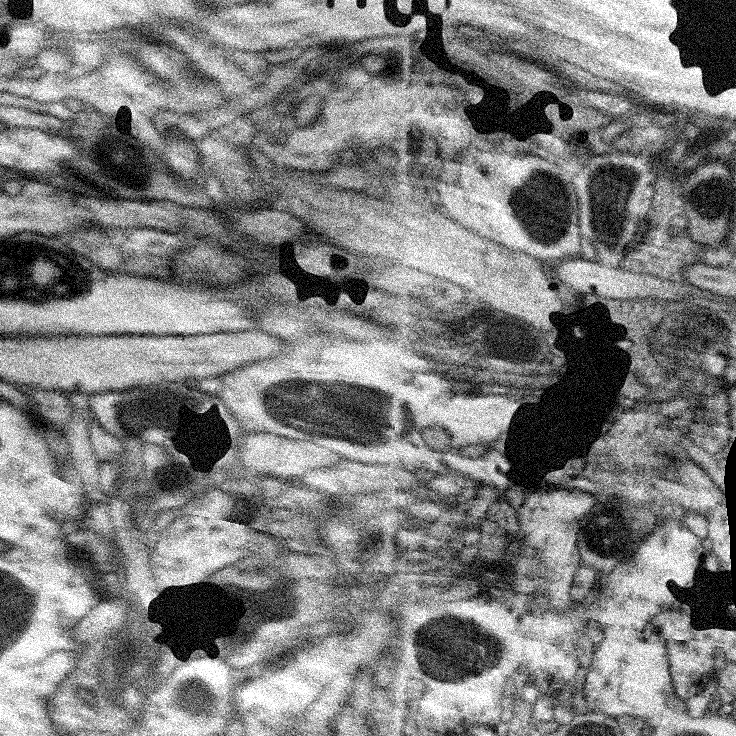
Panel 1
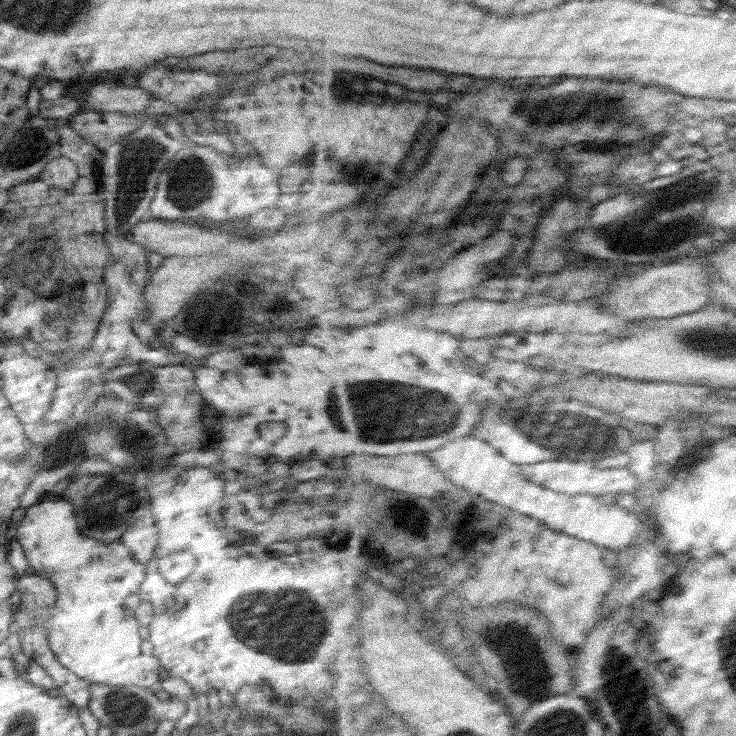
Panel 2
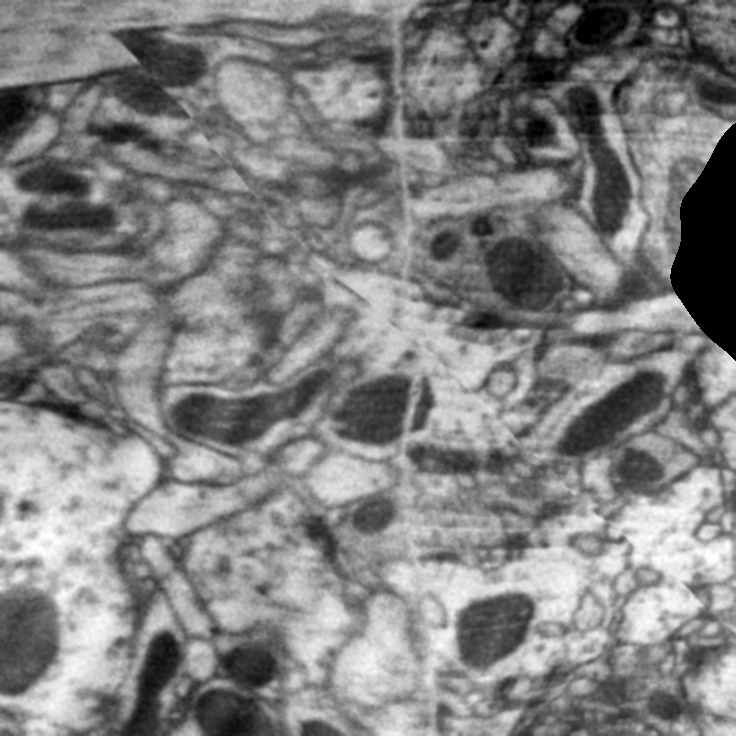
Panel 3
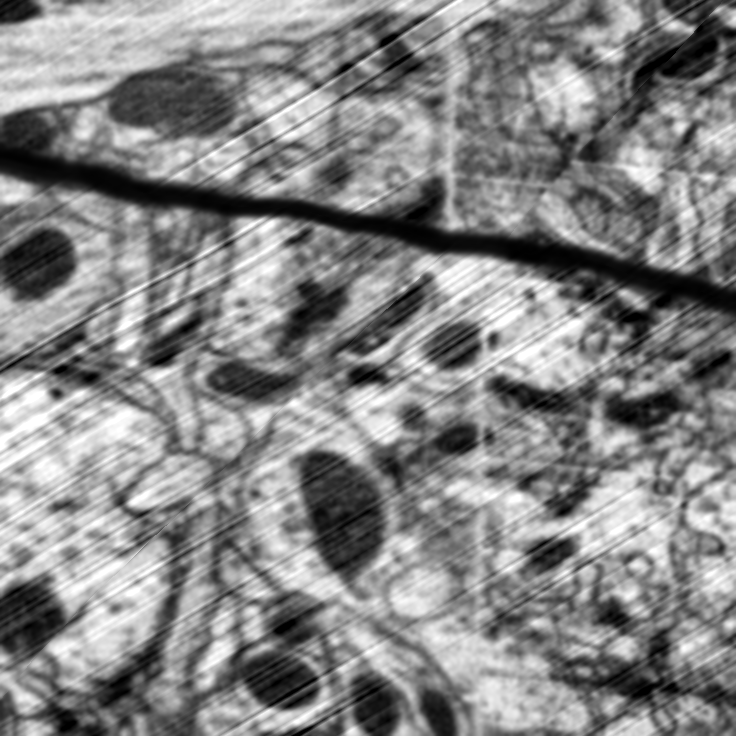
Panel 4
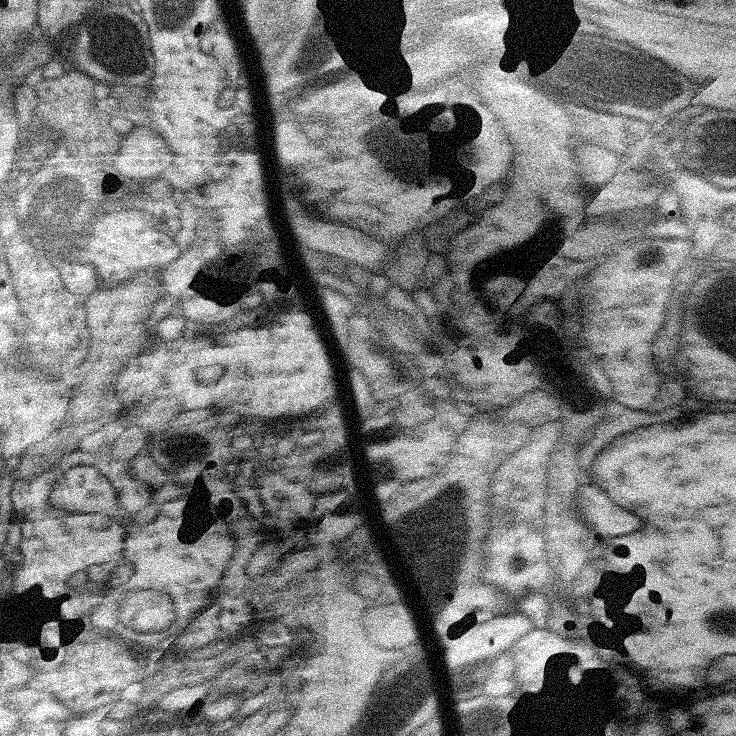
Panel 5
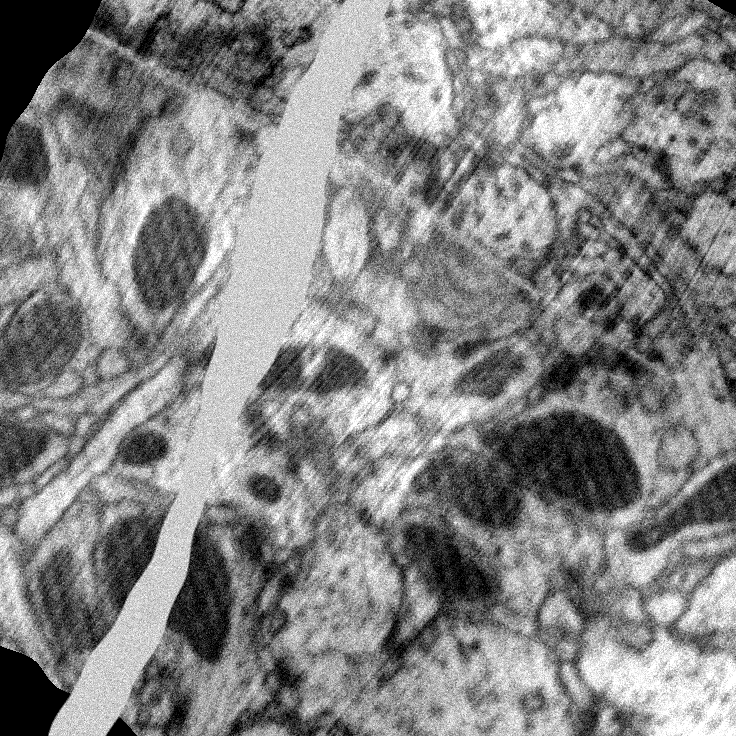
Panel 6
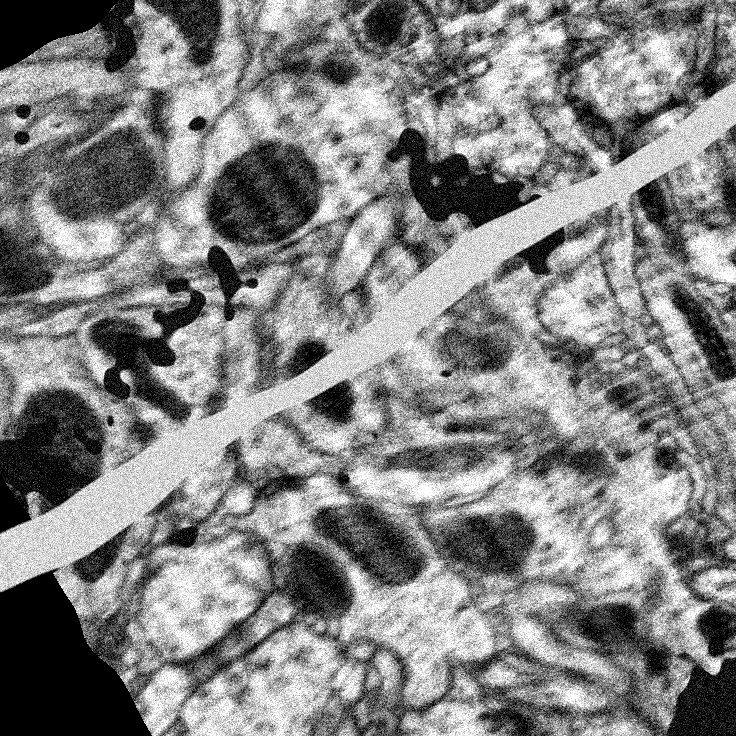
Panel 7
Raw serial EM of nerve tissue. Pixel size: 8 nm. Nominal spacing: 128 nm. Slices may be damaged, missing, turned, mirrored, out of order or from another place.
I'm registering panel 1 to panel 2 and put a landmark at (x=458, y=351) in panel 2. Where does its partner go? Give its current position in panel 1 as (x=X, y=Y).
(x=267, y=337)

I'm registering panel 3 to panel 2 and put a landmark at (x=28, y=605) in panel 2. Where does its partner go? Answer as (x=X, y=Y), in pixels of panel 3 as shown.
(x=715, y=545)

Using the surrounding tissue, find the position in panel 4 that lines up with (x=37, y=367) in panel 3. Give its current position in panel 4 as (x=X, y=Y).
(x=83, y=330)

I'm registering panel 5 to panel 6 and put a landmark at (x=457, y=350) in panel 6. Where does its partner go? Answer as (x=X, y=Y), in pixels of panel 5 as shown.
(x=377, y=432)

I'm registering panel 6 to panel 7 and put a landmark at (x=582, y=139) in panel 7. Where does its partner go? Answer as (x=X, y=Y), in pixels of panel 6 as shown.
(x=484, y=72)

